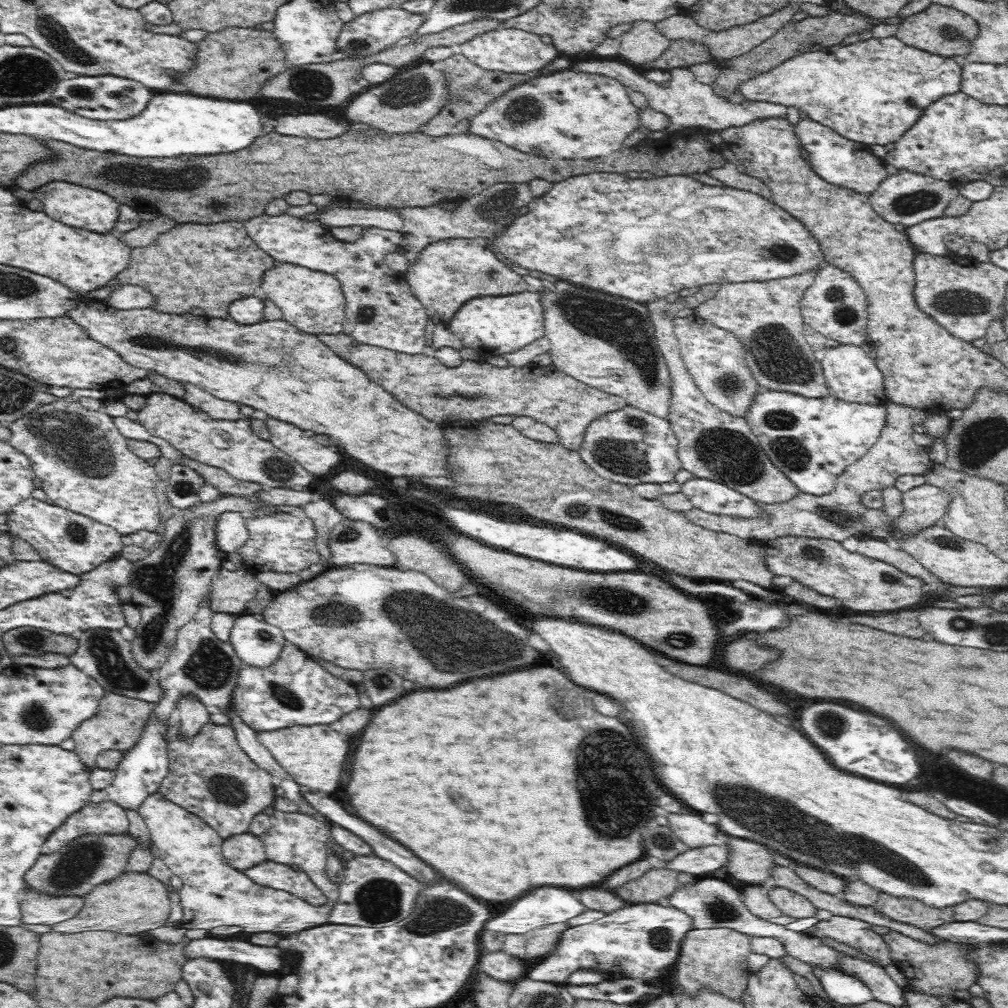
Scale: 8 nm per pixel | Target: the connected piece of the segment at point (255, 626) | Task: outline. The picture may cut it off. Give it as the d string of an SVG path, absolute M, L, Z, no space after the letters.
M249 613L236 616L229 639L235 654L244 663L260 667L274 662L286 642L280 628L265 620L256 620Z

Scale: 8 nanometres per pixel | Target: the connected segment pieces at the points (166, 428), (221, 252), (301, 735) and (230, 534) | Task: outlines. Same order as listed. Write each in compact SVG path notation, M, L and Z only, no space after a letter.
M155 390L146 396L146 406L139 411L139 423L152 436L166 440L186 457L205 465L220 467L238 481L256 482L268 489L300 490L314 480L315 475L283 450L276 448L270 440L258 438L250 427L248 417L238 421L212 419L186 401Z
M224 221L214 224L179 223L174 229L167 230L148 246L136 247L129 252L129 266L104 286L90 290L85 298L106 301L114 290L124 285L136 285L151 294L153 298L149 308L160 313L186 314L199 312L212 318L230 318L228 306L232 302L255 294L260 288L266 271L276 267L276 262L248 236L245 225L236 221Z
M296 725L271 732L258 732L257 739L303 789L312 792L334 792L340 786L344 764L350 752L348 738L330 725Z
M224 513L215 525L216 546L225 555L236 552L249 538L249 532L240 513Z

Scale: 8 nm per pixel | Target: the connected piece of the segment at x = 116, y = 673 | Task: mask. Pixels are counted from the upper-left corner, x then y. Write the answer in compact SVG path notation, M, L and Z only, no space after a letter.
M95 629L71 634L79 643L79 648L72 654L70 662L87 676L94 678L104 689L105 693L115 693L142 699L156 704L164 694L160 689L157 672L142 668L132 657L132 644L122 638L119 631Z

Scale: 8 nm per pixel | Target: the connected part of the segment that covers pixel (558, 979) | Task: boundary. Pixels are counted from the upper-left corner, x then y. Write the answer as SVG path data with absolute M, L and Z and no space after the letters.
M665 902L628 904L628 906L614 912L605 913L602 918L595 922L568 928L564 934L561 934L554 947L554 954L550 953L550 956L546 956L544 962L540 962L524 977L534 981L562 985L568 983L570 974L575 970L590 968L604 973L606 980L626 976L652 984L668 966L672 966L676 962L683 938L687 936L690 928L691 920L688 914L680 912Z

